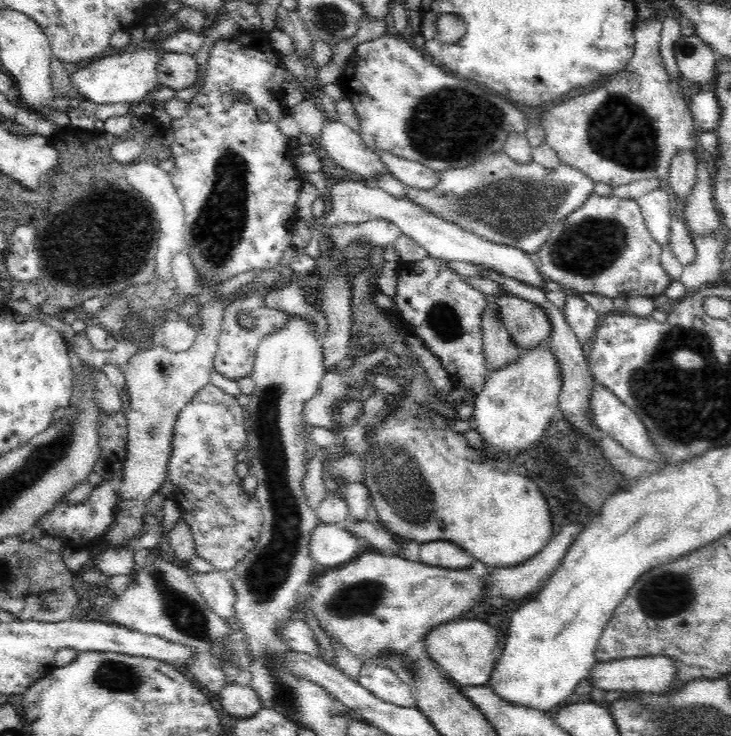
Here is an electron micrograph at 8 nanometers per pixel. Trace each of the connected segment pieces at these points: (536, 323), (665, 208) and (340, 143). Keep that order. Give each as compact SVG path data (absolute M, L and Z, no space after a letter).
M512 295L497 298L500 321L506 325L514 344L522 350L545 344L552 325L540 305Z
M657 189L638 198L637 204L641 210L643 221L652 233L652 237L664 246L670 243L672 230L672 213L675 207L670 203L668 194Z
M326 120L323 124L321 133L318 136L318 147L323 148L330 158L334 159L334 163L342 168L346 168L352 173L360 174L367 180L375 180L380 174L390 174L387 167L382 163L379 155L371 152L364 144L361 136L352 131L350 127L341 121Z

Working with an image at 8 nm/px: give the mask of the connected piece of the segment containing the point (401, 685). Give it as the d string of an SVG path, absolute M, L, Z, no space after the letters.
M375 661L362 663L357 682L374 694L376 698L396 706L416 706L408 684L386 666L378 666Z

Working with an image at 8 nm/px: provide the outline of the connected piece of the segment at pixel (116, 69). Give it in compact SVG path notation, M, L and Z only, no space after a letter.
M180 29L160 42L155 40L150 45L140 45L133 52L125 50L123 53L114 52L108 56L104 55L99 60L92 61L88 66L71 74L72 84L74 84L74 88L78 90L79 94L83 94L84 100L96 104L139 102L144 100L148 93L160 86L157 68L160 66L160 60L166 52L190 52L193 55L198 52L198 48L202 46L203 42L203 33L194 34L190 30Z

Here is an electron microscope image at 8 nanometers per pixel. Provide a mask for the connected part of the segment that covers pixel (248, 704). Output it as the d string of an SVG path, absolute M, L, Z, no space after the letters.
M226 682L219 695L223 711L239 719L254 716L262 708L262 703L254 688L238 685L237 682L230 683Z

